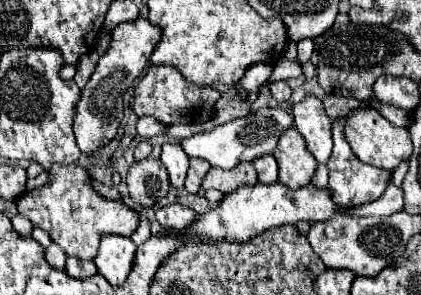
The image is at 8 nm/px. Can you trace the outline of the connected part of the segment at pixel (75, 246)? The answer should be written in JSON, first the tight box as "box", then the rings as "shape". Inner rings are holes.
{"box":[18,165,138,259],"shape":[[[52,165],[50,183],[18,197],[18,213],[44,229],[68,257],[94,259],[102,235],[130,237],[138,227],[138,213],[124,201],[108,201],[90,187],[90,177],[80,165]]]}

